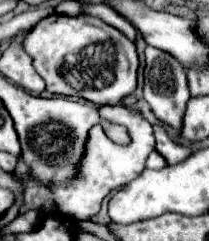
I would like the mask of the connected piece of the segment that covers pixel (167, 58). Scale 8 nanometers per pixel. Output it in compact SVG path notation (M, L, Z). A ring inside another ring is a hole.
M148 46L146 48L146 68L144 68L144 100L150 104L152 112L156 114L156 118L160 122L164 122L166 126L174 128L176 132L182 130L182 122L184 122L184 110L186 104L190 100L190 92L188 92L188 82L186 82L186 72L180 66L180 62L176 62L176 58L172 58L170 54Z

